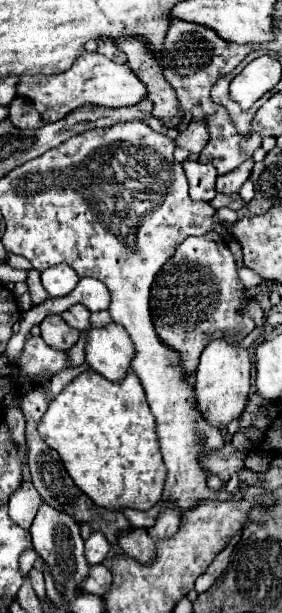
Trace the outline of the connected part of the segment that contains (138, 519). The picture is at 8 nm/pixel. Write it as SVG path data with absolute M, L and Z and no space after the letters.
M160 504L154 506L152 510L148 512L138 512L138 510L124 510L124 516L128 518L128 522L134 526L134 528L150 528L156 524L156 518L160 514Z

